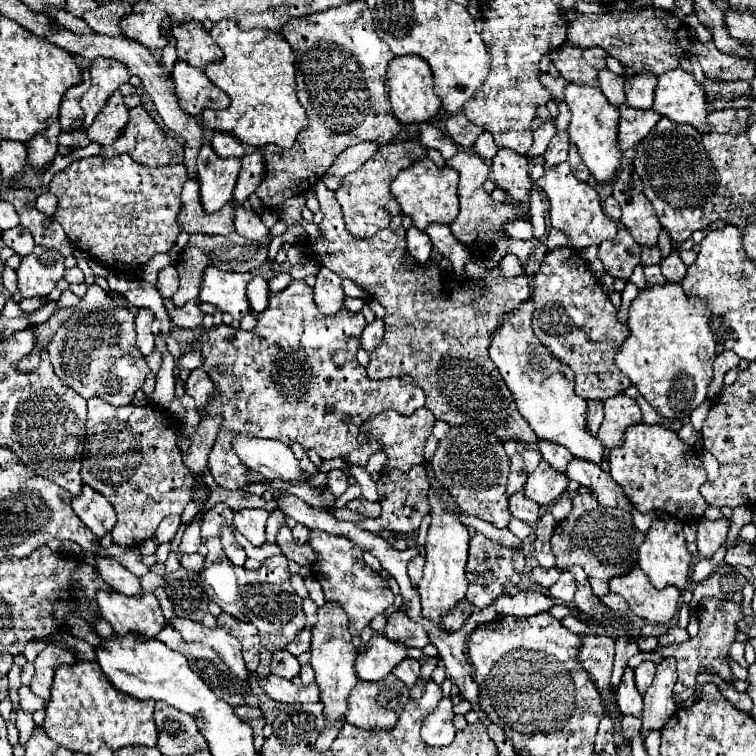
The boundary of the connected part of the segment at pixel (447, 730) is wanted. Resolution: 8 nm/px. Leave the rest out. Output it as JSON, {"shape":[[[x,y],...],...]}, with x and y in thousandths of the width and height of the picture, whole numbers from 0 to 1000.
{"shape":[[[585,923],[579,937],[569,947],[563,947],[558,958],[561,981],[569,987],[593,987],[603,974],[603,963],[598,958],[601,947],[603,944],[598,939],[595,923]]]}

